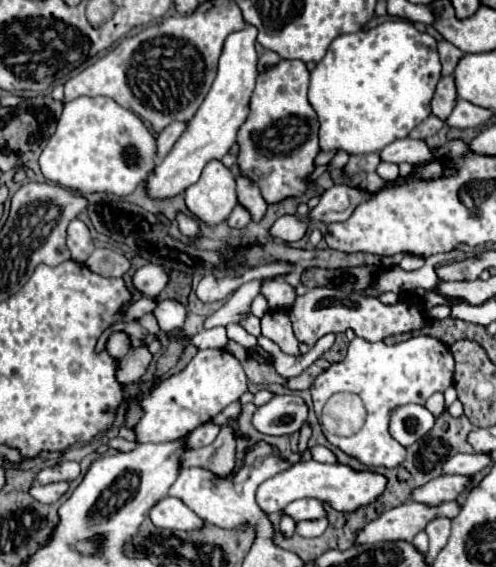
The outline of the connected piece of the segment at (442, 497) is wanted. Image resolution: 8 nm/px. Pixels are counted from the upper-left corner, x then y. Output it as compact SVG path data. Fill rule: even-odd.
M441 475L425 483L425 487L413 489L411 501L435 507L445 501L453 501L461 491L467 489L467 483L469 483L469 477L463 477L463 475Z

